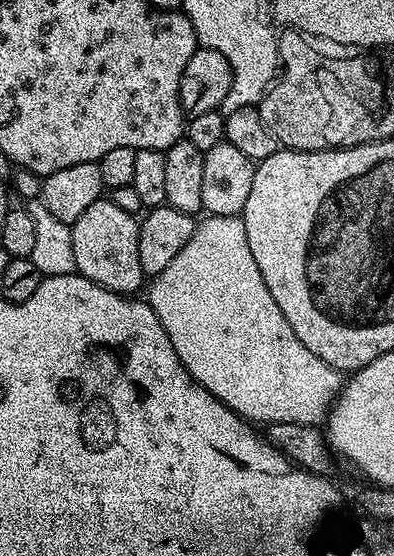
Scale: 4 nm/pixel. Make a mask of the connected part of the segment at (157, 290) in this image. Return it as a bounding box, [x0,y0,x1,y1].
[147,216,343,426]

